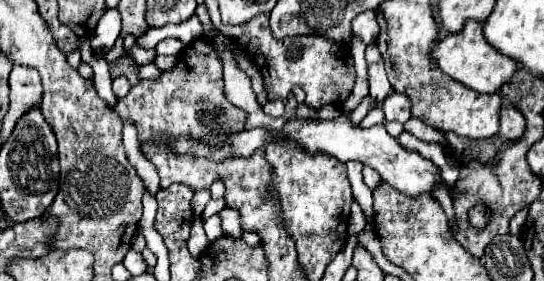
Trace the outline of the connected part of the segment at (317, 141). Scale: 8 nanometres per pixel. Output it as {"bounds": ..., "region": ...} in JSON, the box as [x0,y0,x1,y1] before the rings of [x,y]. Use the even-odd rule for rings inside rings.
{"bounds":[284,42,442,198],"region":[[[352,42],[350,52],[354,58],[354,68],[356,68],[356,86],[352,90],[352,94],[348,96],[346,104],[342,104],[341,115],[334,120],[294,120],[286,126],[284,134],[290,140],[296,140],[308,154],[314,152],[324,152],[330,154],[334,158],[338,158],[340,162],[348,162],[348,160],[360,160],[362,164],[372,166],[374,170],[378,170],[378,174],[382,176],[382,180],[386,184],[390,184],[392,188],[396,188],[398,192],[402,192],[404,196],[410,198],[418,198],[422,194],[430,194],[432,190],[442,184],[442,172],[438,170],[438,166],[434,166],[428,158],[420,156],[418,152],[410,152],[404,150],[396,138],[392,138],[382,124],[376,124],[372,128],[361,128],[359,125],[354,126],[348,120],[348,110],[356,108],[366,96],[368,96],[368,78],[366,78],[366,60],[364,60],[364,50],[366,46],[362,46],[362,42]]]}

